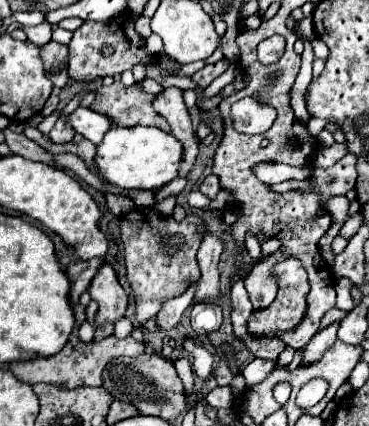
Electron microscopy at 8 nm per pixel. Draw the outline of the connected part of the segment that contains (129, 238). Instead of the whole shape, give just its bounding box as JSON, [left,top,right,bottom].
[121,209,207,325]

